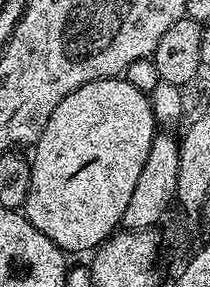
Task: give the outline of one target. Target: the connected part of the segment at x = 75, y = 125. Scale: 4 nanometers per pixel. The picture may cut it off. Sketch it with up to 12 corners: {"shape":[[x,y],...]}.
{"shape":[[82,84],[31,147],[22,213],[65,252],[124,221],[153,103]]}

